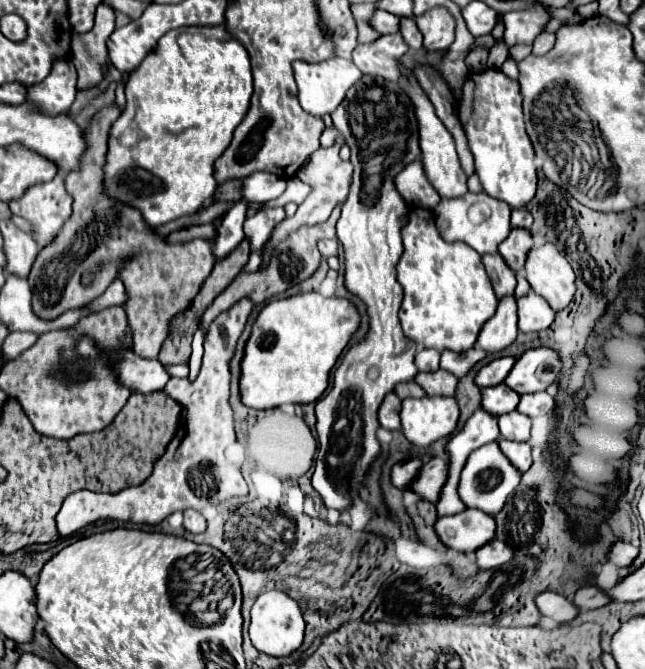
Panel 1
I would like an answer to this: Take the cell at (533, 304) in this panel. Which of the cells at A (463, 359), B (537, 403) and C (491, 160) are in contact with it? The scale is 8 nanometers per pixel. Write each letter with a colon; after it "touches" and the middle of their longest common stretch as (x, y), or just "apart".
A: apart
B: apart
C: apart

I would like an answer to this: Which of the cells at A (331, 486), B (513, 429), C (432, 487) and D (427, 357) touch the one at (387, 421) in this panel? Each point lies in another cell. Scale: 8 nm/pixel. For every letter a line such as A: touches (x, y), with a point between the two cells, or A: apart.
A: touches (379, 408)
B: apart
C: apart
D: apart

